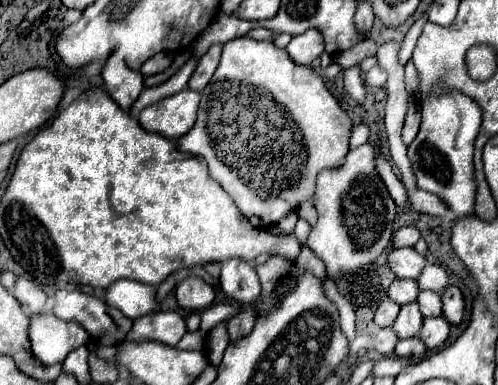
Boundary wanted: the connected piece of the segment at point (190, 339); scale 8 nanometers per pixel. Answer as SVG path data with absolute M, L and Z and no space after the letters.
M201 330L187 332L187 334L179 340L177 348L179 348L179 350L203 350L203 338L205 338L205 334L203 334Z

